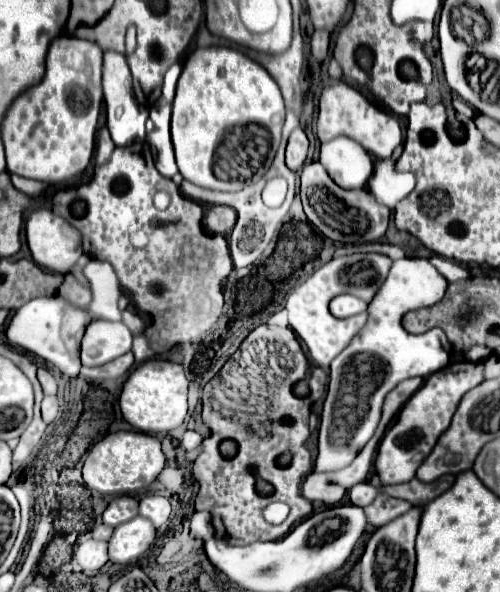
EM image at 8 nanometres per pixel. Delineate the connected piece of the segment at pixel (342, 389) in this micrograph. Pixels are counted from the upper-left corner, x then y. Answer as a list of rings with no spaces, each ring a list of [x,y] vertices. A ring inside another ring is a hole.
[[[401,258],[393,262],[389,276],[369,304],[367,324],[331,362],[329,390],[319,428],[319,454],[315,460],[317,472],[329,472],[333,470],[333,464],[353,462],[379,424],[383,398],[399,382],[407,380],[409,376],[429,376],[449,365],[451,346],[442,346],[441,342],[448,342],[448,339],[439,327],[415,336],[403,330],[403,312],[393,312],[393,306],[407,306],[407,312],[433,306],[443,298],[445,288],[447,280],[443,280],[429,260]]]

